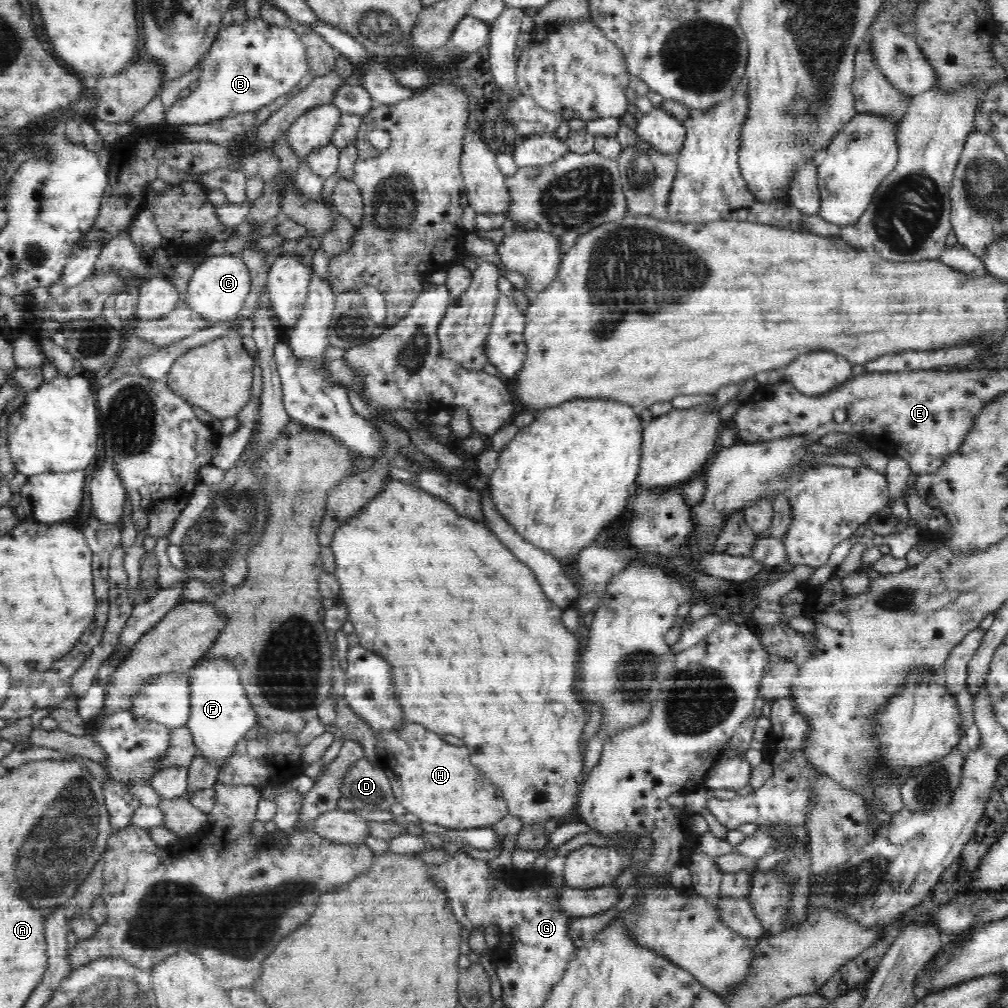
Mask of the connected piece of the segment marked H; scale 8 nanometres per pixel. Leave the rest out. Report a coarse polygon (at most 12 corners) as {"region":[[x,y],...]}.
{"region":[[418,723],[373,735],[395,800],[431,828],[509,812],[464,746]]}

